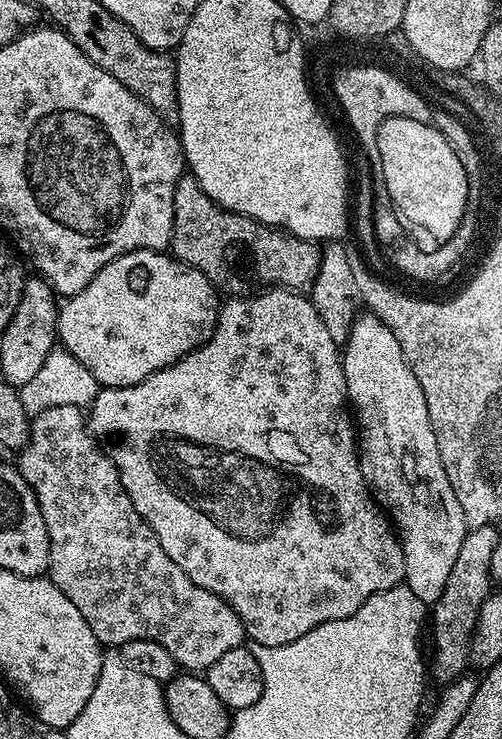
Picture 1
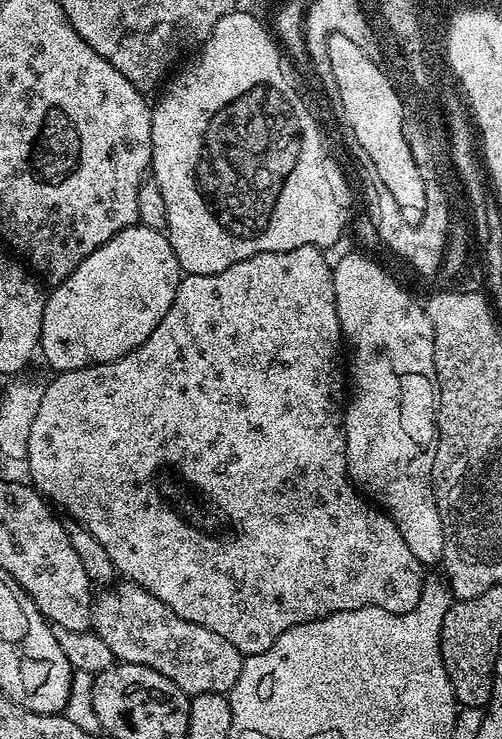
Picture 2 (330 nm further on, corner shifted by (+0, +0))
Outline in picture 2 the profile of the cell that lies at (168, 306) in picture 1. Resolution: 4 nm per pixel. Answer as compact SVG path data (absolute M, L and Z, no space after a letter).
M137 222L114 234L110 242L98 246L94 254L85 258L61 284L55 285L47 293L38 345L39 355L44 355L53 373L58 373L88 368L92 364L114 362L130 354L130 350L142 346L142 342L150 338L154 326L166 318L166 310L170 310L174 294L178 294L181 279L180 263L167 235L161 229L147 228L145 224Z

